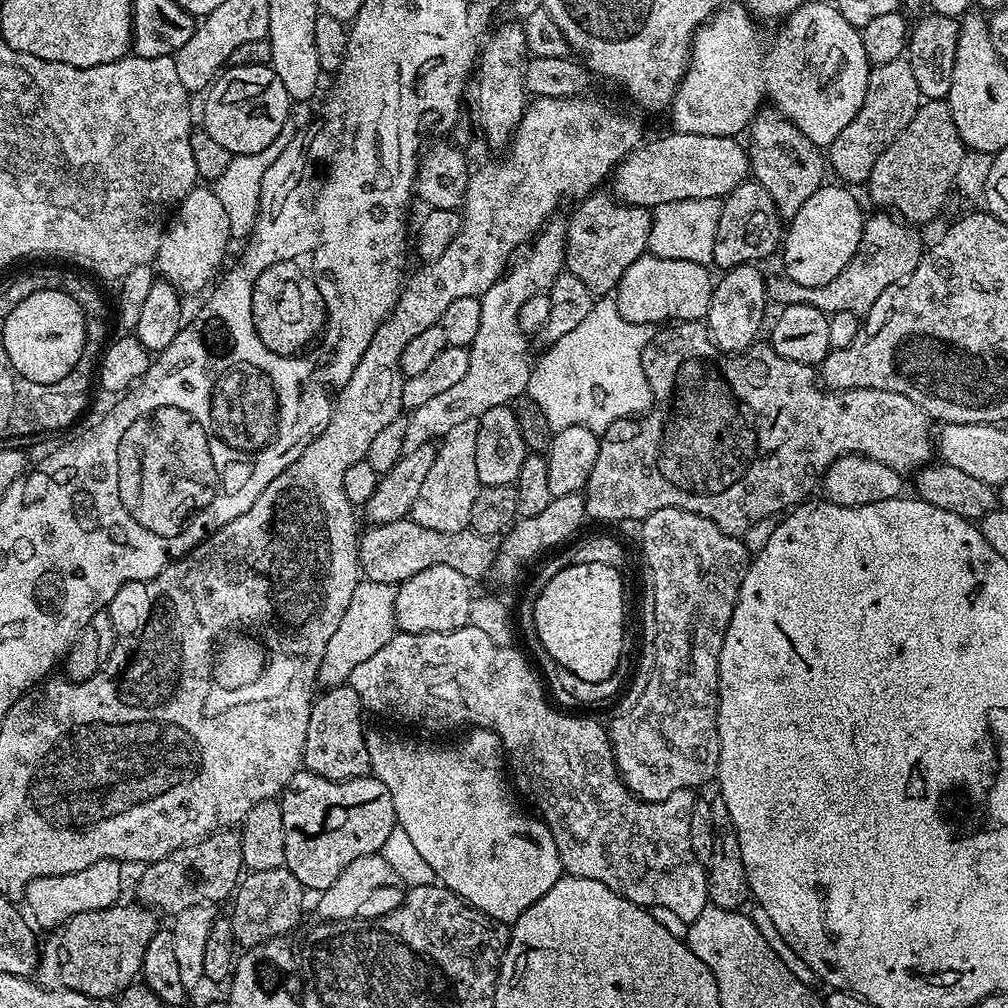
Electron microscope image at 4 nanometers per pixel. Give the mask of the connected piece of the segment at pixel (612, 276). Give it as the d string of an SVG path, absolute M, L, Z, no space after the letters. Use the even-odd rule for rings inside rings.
M597 190L575 205L572 217L567 217L564 262L574 278L582 278L594 294L612 294L620 285L622 274L630 270L639 256L649 251L648 239L652 229L652 212L621 204L615 195ZM608 195L608 196L607 196Z

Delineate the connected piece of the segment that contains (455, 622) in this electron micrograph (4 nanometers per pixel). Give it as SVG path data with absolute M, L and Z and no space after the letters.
M430 566L414 578L404 581L396 590L394 614L401 632L453 632L469 627L473 585L450 566Z

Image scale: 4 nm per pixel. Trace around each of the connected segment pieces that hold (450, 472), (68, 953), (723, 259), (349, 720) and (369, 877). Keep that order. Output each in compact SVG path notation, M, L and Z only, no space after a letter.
M469 418L454 426L450 434L439 441L434 466L430 466L430 474L426 474L426 482L422 482L422 490L418 490L418 498L414 498L414 506L410 519L418 522L418 526L426 526L426 530L439 532L461 532L470 522L470 509L474 506L474 498L481 488L478 478L478 426L479 420Z
M117 902L110 908L71 916L40 948L35 979L43 988L69 988L87 996L116 998L141 975L146 946L158 930L157 913L139 903Z
M739 184L729 196L723 197L718 218L718 231L714 234L712 264L720 270L737 268L743 264L756 264L767 256L777 255L782 244L782 217L774 198L766 194L761 184Z
M347 684L321 691L313 699L310 726L306 726L303 767L327 780L353 780L369 775L372 763L368 753L364 716L366 712L358 694L354 694L354 690Z
M382 855L363 856L350 862L350 866L346 866L346 870L338 874L336 881L325 892L319 893L317 900L320 901L316 904L316 912L320 916L317 917L324 922L352 922L367 913L364 911L367 910L371 900L371 915L373 917L385 916L403 902L405 891L406 885Z

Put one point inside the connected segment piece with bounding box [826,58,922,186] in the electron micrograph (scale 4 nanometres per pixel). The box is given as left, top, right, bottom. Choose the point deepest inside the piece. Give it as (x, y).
(892, 98)

